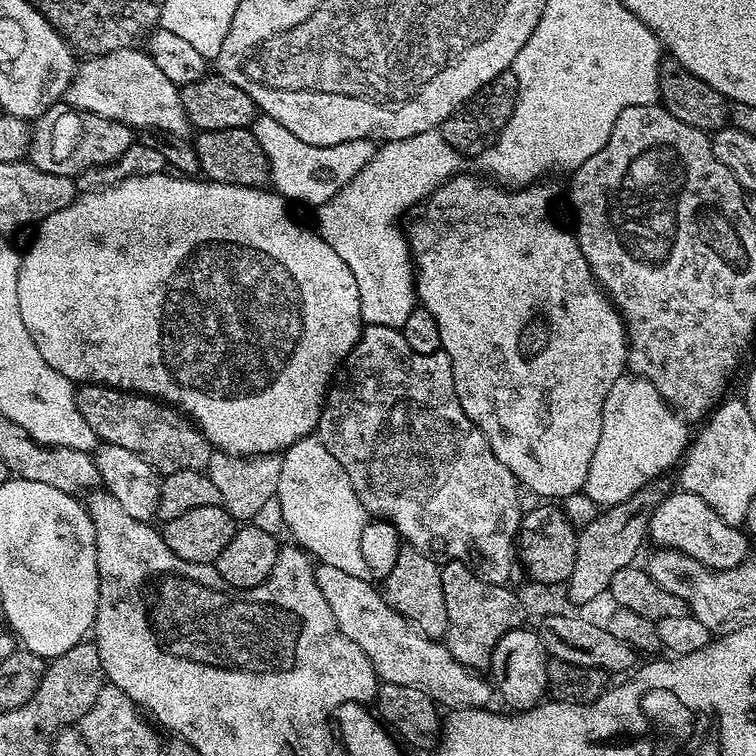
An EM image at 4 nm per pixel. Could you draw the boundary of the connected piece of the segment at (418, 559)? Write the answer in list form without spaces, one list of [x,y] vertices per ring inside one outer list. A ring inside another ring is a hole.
[[[411,546],[401,547],[398,558],[394,562],[394,570],[382,582],[384,601],[398,614],[406,617],[410,623],[432,640],[443,641],[448,619],[446,618],[446,602],[442,598],[441,565],[427,552],[419,552]]]

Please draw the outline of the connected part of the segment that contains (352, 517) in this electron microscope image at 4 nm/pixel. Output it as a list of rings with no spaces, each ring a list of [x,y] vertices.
[[[319,435],[306,436],[284,449],[275,500],[282,506],[287,535],[303,548],[313,561],[335,566],[354,578],[372,580],[370,565],[362,554],[362,534],[370,523],[368,511],[362,506],[342,462],[326,450]]]

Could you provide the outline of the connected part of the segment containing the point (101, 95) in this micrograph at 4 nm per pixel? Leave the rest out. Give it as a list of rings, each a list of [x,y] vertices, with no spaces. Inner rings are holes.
[[[139,47],[114,50],[110,54],[89,56],[80,69],[75,69],[66,93],[67,103],[87,112],[114,118],[133,130],[173,132],[183,136],[190,125],[180,97],[180,88],[153,62],[147,51]]]

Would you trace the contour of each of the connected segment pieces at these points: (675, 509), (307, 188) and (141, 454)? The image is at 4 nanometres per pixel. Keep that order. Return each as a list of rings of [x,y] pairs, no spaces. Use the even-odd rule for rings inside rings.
[[[683,490],[669,491],[664,501],[657,506],[648,523],[648,535],[653,545],[661,548],[673,548],[682,554],[690,554],[702,566],[714,570],[730,570],[741,564],[750,551],[749,537],[743,527],[722,522],[698,494]]]
[[[260,114],[251,126],[254,138],[258,138],[258,146],[266,150],[266,158],[270,162],[272,174],[271,185],[285,200],[300,204],[319,206],[328,204],[346,182],[350,182],[356,174],[374,158],[377,145],[371,140],[351,140],[342,142],[335,148],[310,146],[310,142],[302,142],[302,138],[290,134],[282,122]]]
[[[81,383],[75,389],[76,405],[86,418],[90,430],[103,443],[134,450],[138,458],[146,458],[161,474],[178,470],[207,469],[214,451],[203,432],[178,408],[155,396],[142,396],[138,392],[126,392],[122,388],[108,388],[104,384]]]

